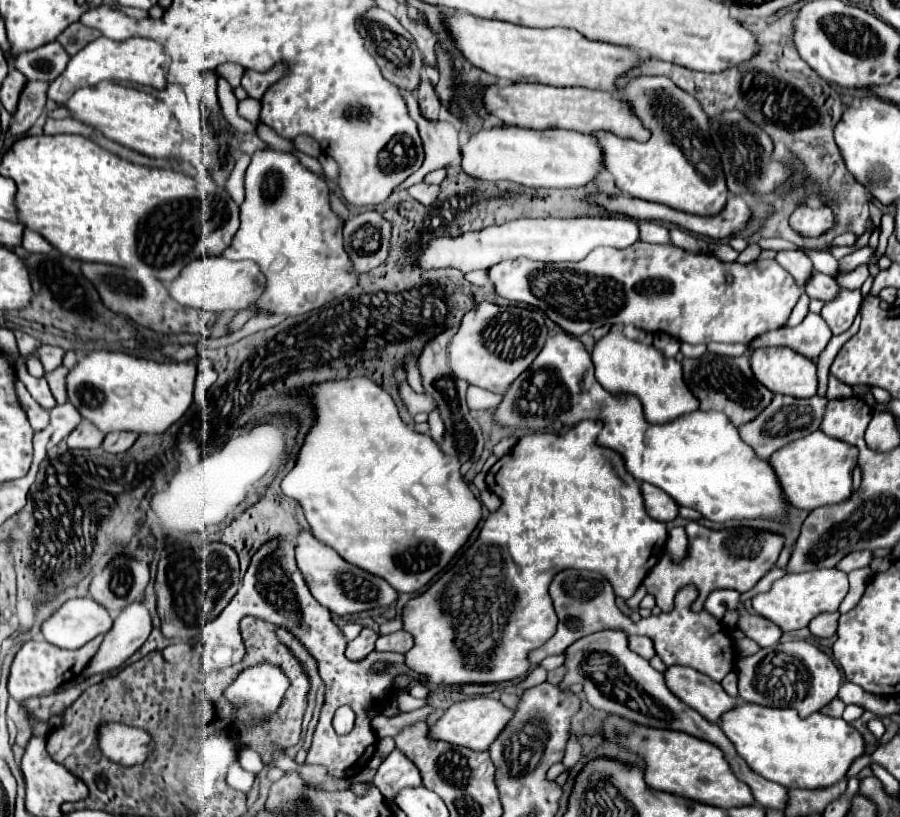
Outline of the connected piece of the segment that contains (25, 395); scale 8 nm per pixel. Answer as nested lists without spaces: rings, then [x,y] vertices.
[[[18,381],[16,385],[16,393],[20,397],[20,403],[24,407],[24,411],[28,413],[28,419],[30,419],[30,425],[34,431],[42,431],[46,425],[48,425],[48,411],[42,409],[34,399],[32,395],[28,393],[28,389]]]

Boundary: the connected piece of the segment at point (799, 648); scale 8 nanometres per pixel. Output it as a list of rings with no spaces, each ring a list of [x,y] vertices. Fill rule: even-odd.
[[[808,641],[776,643],[750,657],[740,657],[736,665],[740,699],[766,707],[792,707],[800,717],[808,717],[826,707],[840,689],[840,669],[834,661]]]

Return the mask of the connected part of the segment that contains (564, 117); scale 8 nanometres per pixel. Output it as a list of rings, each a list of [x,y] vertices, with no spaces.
[[[510,83],[486,85],[480,89],[480,99],[486,111],[506,125],[528,129],[572,129],[580,133],[596,133],[600,129],[616,135],[646,141],[650,135],[642,123],[630,113],[628,103],[616,99],[612,93],[584,89],[584,87],[552,87],[544,83]]]

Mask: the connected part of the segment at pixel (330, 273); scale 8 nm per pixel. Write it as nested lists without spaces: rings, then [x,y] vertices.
[[[262,149],[252,155],[252,161],[244,175],[246,199],[240,207],[240,229],[232,245],[222,253],[226,259],[250,259],[260,265],[266,275],[266,289],[258,299],[258,307],[270,313],[304,315],[338,295],[344,295],[356,285],[358,273],[352,271],[352,263],[342,247],[342,225],[344,221],[336,217],[328,205],[328,185],[306,169],[298,157],[274,149]]]

